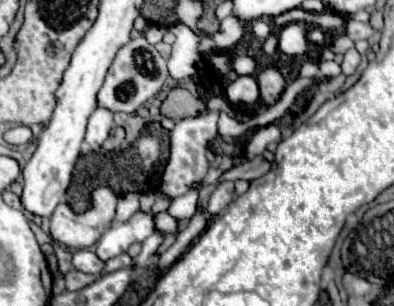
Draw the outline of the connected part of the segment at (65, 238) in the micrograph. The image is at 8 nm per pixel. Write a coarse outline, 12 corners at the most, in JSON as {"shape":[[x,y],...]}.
{"shape":[[108,187],[92,192],[81,215],[60,203],[50,235],[70,249],[92,247],[114,222],[119,197]]}

